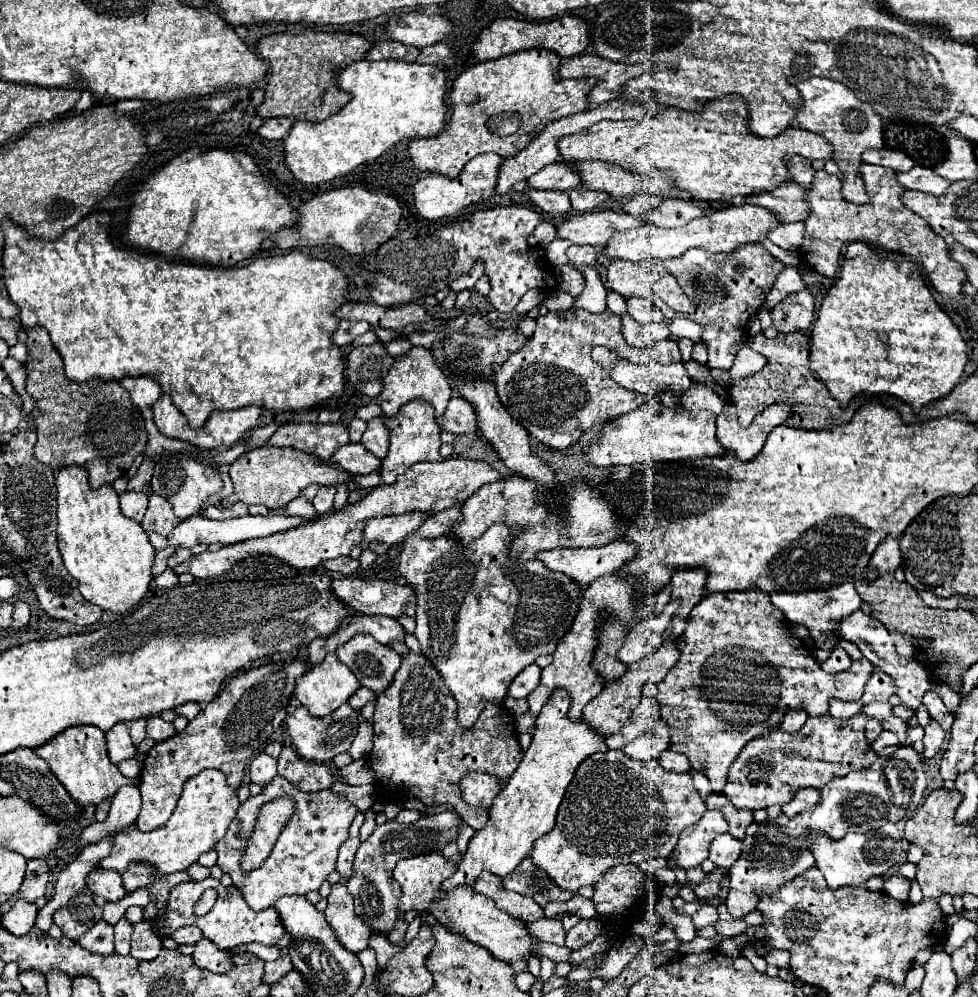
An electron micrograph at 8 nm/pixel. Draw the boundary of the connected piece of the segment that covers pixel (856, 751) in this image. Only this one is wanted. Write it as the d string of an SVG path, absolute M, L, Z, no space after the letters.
M821 715L809 717L795 733L787 733L779 727L765 731L763 735L751 739L729 767L723 795L739 809L743 807L757 811L771 805L785 805L805 787L819 789L829 783L829 779L873 765L877 755L865 739L867 719L869 717L865 715L855 715L849 719Z

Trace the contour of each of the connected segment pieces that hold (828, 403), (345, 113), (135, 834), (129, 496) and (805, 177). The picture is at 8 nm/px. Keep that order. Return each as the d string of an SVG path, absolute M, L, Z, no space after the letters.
M795 331L789 335L777 335L775 339L767 339L763 333L749 337L747 343L751 349L761 349L761 355L767 359L765 367L755 373L753 377L733 381L729 385L728 398L737 410L737 419L742 427L748 427L759 409L771 405L771 403L791 403L793 415L789 417L787 425L793 427L805 427L805 429L823 429L823 427L835 427L845 425L851 421L855 411L843 409L827 391L825 383L815 377L815 373L809 369L809 341L803 333Z
M363 59L345 67L339 73L337 83L341 89L349 91L353 99L339 113L327 117L321 123L297 121L293 129L289 131L289 135L283 139L287 165L293 171L295 179L301 183L323 183L323 181L331 181L335 177L347 175L355 167L381 157L389 147L393 147L395 143L403 139L435 137L445 127L447 75L437 65L419 65L419 63L407 63L407 61L397 61L397 59L387 59L387 61Z
M205 769L203 773L185 783L181 799L165 825L153 831L141 831L137 829L137 825L129 825L127 829L119 831L111 855L105 857L99 867L123 873L131 861L147 861L157 869L159 875L169 875L187 869L199 859L201 853L211 851L215 843L227 833L227 827L235 817L237 807L237 789L227 785L227 779L221 771Z
M127 491L121 495L121 513L129 519L135 521L143 521L143 515L147 511L147 495L145 493L135 493L135 491Z
M797 155L797 157L793 157L793 159L789 161L789 171L791 171L791 175L793 175L793 181L799 183L799 185L805 187L805 189L807 189L809 185L813 185L813 175L815 175L819 169L823 169L823 171L827 171L827 173L833 173L833 175L841 175L837 163L831 161L831 159L827 159L827 161L811 161L811 159L803 159L803 157Z

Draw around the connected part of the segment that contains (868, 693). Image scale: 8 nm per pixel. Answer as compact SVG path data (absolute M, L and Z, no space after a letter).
M875 671L865 687L865 693L861 699L889 699L891 695L895 695L895 687L893 687L893 679L889 679L889 675L885 675L883 671Z

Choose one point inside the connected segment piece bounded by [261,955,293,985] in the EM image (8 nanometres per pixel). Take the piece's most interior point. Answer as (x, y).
(275, 970)

